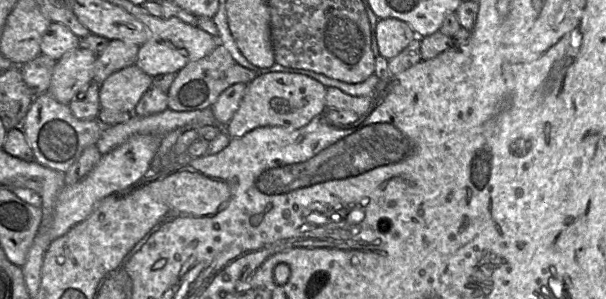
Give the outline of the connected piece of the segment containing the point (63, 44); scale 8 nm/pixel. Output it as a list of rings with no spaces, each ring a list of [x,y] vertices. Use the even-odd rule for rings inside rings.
[[[51,22],[41,41],[41,54],[56,61],[82,45],[82,40],[68,27]]]

